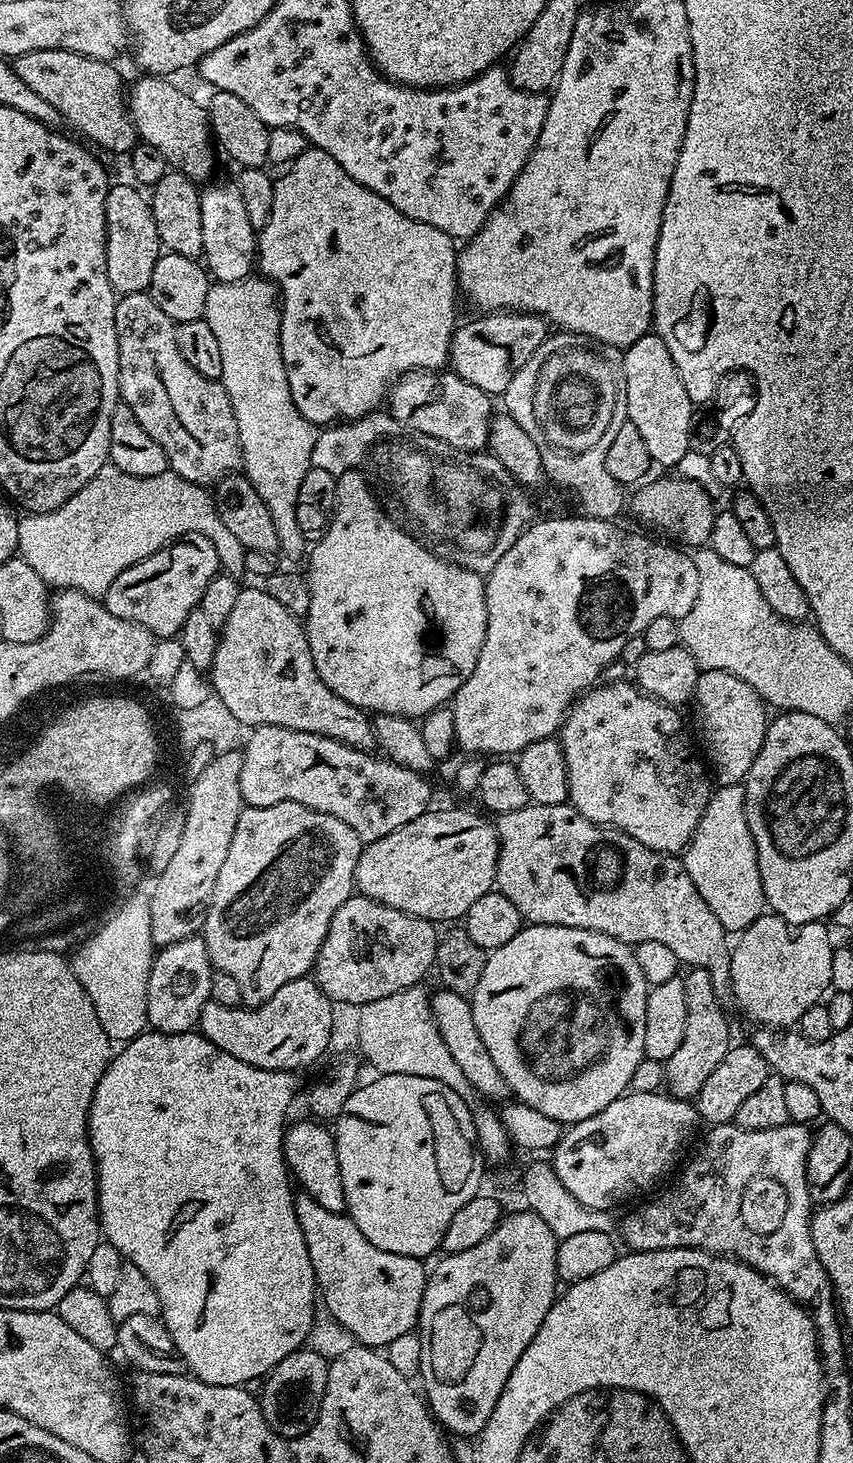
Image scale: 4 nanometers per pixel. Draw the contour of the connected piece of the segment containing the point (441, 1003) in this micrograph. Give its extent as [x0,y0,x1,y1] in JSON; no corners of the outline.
[430,991,512,1102]

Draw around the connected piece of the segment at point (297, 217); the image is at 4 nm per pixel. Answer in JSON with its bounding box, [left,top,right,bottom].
[256,147,458,426]

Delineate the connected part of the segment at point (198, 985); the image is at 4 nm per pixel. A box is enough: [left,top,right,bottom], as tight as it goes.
[146,934,212,1032]

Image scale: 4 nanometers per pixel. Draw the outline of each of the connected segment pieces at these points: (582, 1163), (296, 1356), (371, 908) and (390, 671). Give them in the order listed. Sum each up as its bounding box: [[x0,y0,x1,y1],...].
[[551,1091,698,1210],[259,1346,329,1436],[314,894,436,1006],[306,471,486,720]]

